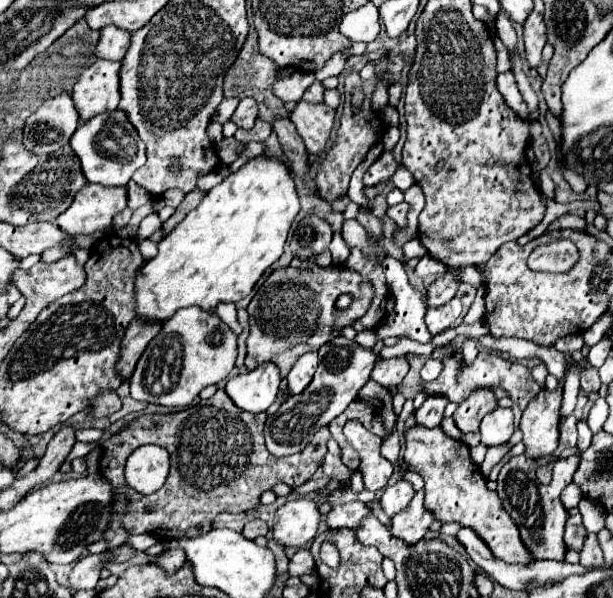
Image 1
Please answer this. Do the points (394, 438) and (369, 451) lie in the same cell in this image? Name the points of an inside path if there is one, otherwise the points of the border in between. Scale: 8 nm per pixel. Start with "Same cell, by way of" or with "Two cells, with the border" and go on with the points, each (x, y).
Two cells, with the border (382, 439), (382, 445), (380, 447), (381, 455), (384, 458), (386, 458), (388, 462), (391, 462), (393, 464), (394, 470)

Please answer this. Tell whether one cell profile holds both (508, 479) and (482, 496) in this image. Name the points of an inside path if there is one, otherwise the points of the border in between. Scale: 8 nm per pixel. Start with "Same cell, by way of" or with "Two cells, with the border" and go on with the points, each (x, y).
Two cells, with the border (496, 491), (500, 501), (503, 503), (504, 509), (517, 525), (521, 540), (532, 559)

